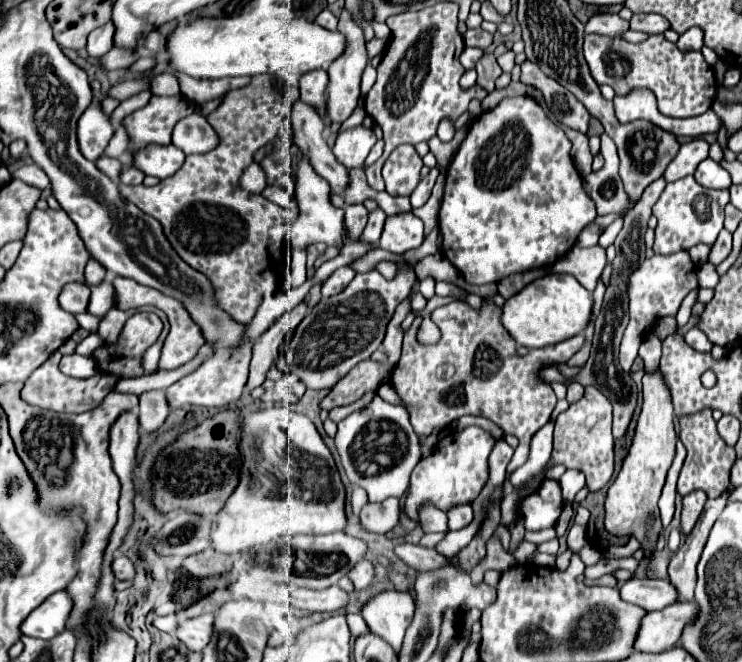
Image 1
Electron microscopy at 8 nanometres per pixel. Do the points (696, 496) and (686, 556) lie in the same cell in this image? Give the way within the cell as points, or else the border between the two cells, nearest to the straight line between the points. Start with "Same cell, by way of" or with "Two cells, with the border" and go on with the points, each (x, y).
Two cells, with the border (687, 535), (694, 529), (707, 499)

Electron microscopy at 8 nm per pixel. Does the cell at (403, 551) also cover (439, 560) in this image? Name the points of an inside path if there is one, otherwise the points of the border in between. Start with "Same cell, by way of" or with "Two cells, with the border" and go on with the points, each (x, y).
Same cell, by way of (421, 554)

